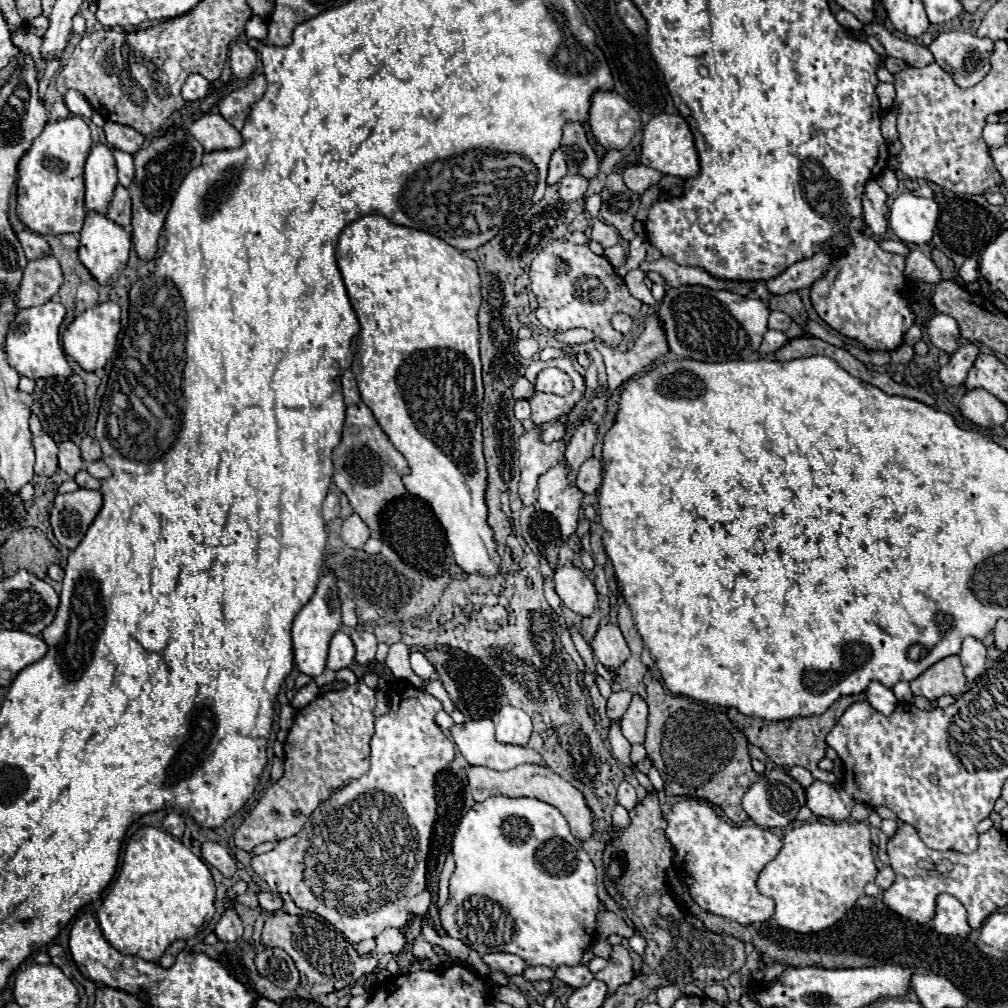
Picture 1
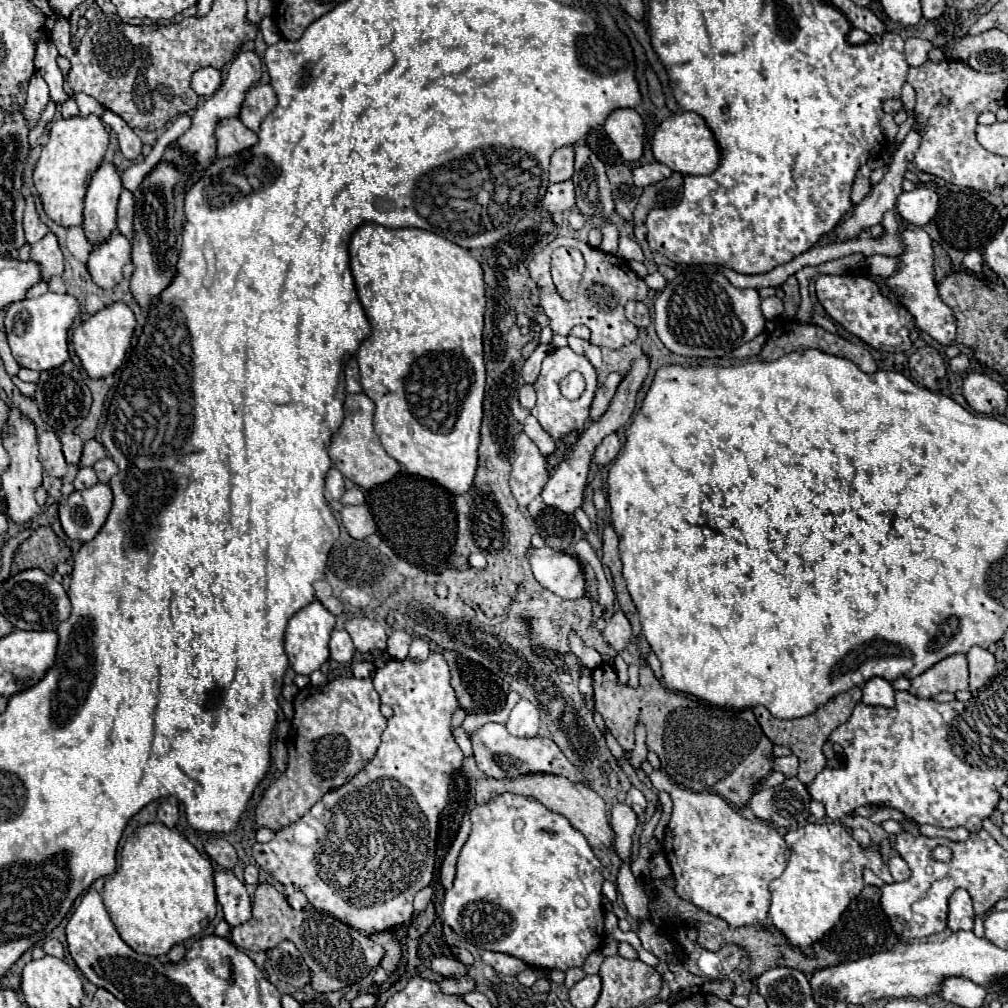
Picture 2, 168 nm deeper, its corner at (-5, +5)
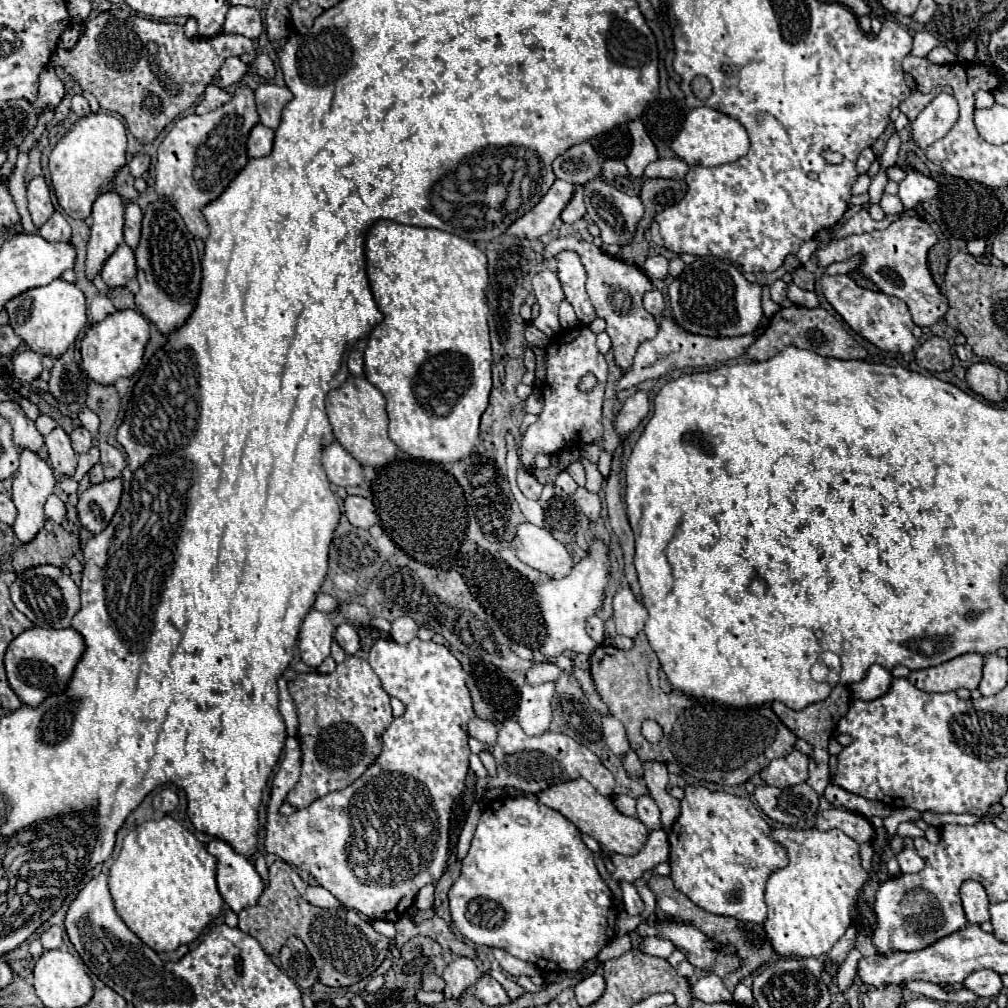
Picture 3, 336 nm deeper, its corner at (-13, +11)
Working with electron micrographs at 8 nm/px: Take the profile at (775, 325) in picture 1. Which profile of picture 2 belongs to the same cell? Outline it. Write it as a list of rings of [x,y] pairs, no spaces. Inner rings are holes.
[[[767,297],[761,303],[761,311],[763,311],[765,319],[775,319],[783,313],[783,301],[779,297]]]

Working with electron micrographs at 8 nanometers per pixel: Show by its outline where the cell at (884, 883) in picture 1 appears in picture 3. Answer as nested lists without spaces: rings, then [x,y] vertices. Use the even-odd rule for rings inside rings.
[[[903,849],[903,851],[899,851],[897,855],[897,861],[899,861],[899,867],[901,867],[901,873],[919,873],[923,867],[925,867],[925,863],[923,863],[923,859],[917,855],[917,851],[915,849]]]

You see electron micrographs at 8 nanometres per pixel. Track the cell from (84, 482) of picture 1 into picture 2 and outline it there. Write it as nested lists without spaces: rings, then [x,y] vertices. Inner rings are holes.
[[[81,467],[75,481],[73,481],[75,489],[87,489],[87,487],[93,487],[97,483],[99,483],[99,479],[97,479],[97,475],[95,475],[95,471],[91,467]]]

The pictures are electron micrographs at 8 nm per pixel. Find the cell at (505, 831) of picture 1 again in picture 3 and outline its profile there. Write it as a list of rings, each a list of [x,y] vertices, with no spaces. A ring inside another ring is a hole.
[[[501,797],[495,799],[487,805],[487,809],[483,811],[475,837],[471,841],[471,849],[467,853],[467,857],[461,863],[461,875],[459,879],[453,883],[451,891],[449,891],[449,907],[451,907],[451,917],[455,927],[461,931],[461,935],[477,945],[487,945],[487,947],[501,947],[507,953],[511,953],[513,957],[519,957],[523,961],[529,961],[533,965],[537,965],[541,971],[577,971],[581,969],[589,959],[593,959],[603,945],[607,945],[613,937],[615,937],[615,907],[613,907],[613,897],[609,887],[605,885],[605,881],[601,879],[595,861],[593,861],[593,853],[587,849],[587,845],[581,839],[579,827],[573,825],[569,819],[565,819],[559,811],[549,809],[529,797]]]

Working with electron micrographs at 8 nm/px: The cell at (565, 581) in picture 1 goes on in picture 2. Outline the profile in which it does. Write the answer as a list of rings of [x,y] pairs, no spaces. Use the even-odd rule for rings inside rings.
[[[529,547],[525,555],[533,577],[545,589],[563,599],[577,599],[585,595],[585,577],[575,557],[551,547]]]

